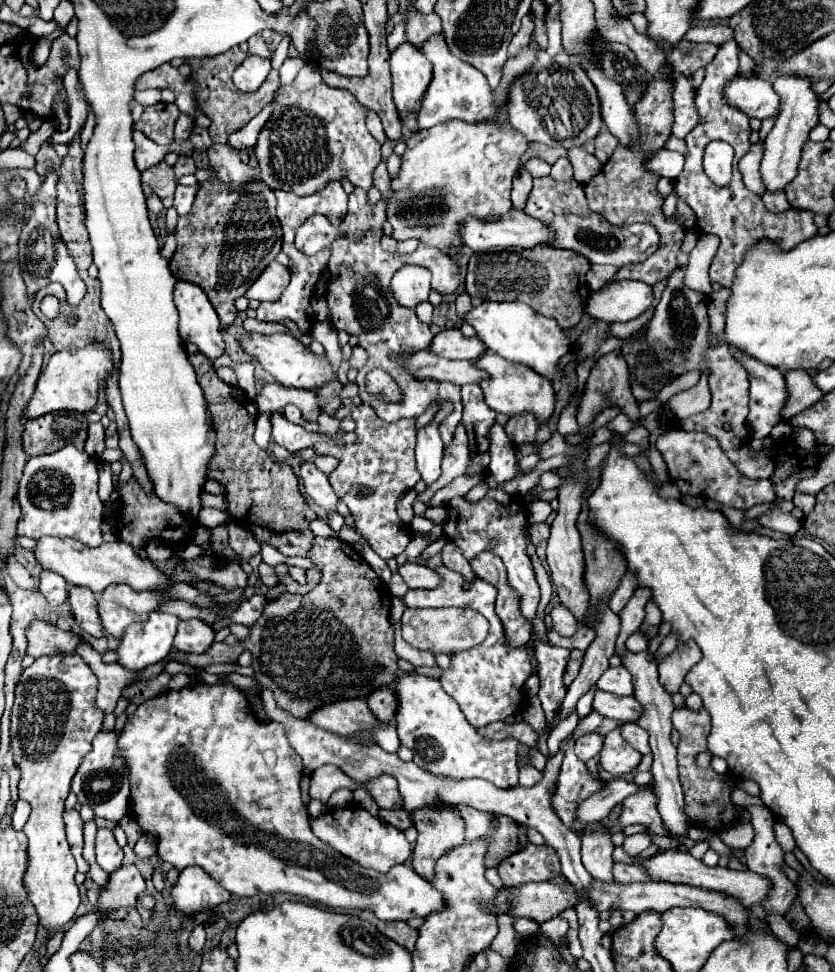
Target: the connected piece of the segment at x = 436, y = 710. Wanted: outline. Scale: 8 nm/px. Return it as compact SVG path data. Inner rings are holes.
M399 672L395 682L397 682L395 692L399 696L399 708L397 708L397 716L395 716L397 732L401 738L401 744L407 744L415 752L413 762L419 768L425 768L427 772L433 772L435 776L449 776L449 778L457 778L457 780L461 780L461 778L483 778L483 780L493 782L497 788L515 788L517 786L517 780L519 780L517 746L519 746L519 742L515 738L507 738L501 742L485 740L473 726L467 724L465 714L461 712L457 702L451 700L449 694L443 692L437 678L421 676L417 672L411 672L411 674Z

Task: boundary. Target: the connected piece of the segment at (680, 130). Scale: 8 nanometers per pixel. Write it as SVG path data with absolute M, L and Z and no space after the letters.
M679 76L675 80L673 100L675 100L673 136L685 138L687 132L691 132L701 122L701 118L697 116L697 108L695 108L695 90L685 76Z

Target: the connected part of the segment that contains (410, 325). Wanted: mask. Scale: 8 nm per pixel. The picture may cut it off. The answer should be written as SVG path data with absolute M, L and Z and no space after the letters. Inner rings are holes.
M355 188L355 192L349 196L349 214L339 226L329 224L329 220L321 214L309 216L297 230L295 244L297 244L297 250L301 250L307 256L317 254L321 248L331 248L331 258L329 258L331 280L329 280L329 288L327 288L331 322L337 330L355 334L359 338L359 346L363 346L369 352L367 364L357 374L359 388L365 390L365 376L373 368L383 368L397 380L397 384L405 396L403 402L399 402L399 404L385 404L379 398L369 396L365 392L365 396L367 396L365 402L371 402L385 422L395 422L399 418L421 416L429 408L429 404L437 398L439 392L437 392L435 380L415 378L401 362L401 358L407 354L413 354L417 350L429 350L433 334L429 332L427 324L419 322L419 318L415 316L415 310L407 310L393 300L389 282L401 266L419 264L419 266L425 266L427 270L431 270L433 288L439 294L453 294L459 288L459 268L449 256L437 252L435 248L429 248L429 246L419 246L409 256L397 256L397 254L385 252L379 244L379 240L383 236L383 230L381 230L383 220L385 220L383 200L377 206L369 206L365 190Z

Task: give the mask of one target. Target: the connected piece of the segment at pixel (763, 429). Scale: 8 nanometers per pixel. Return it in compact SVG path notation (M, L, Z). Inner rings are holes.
M733 352L733 358L747 370L751 384L751 400L749 400L749 428L753 438L769 436L771 428L781 422L779 414L789 396L785 378L777 368L761 364L745 352Z

